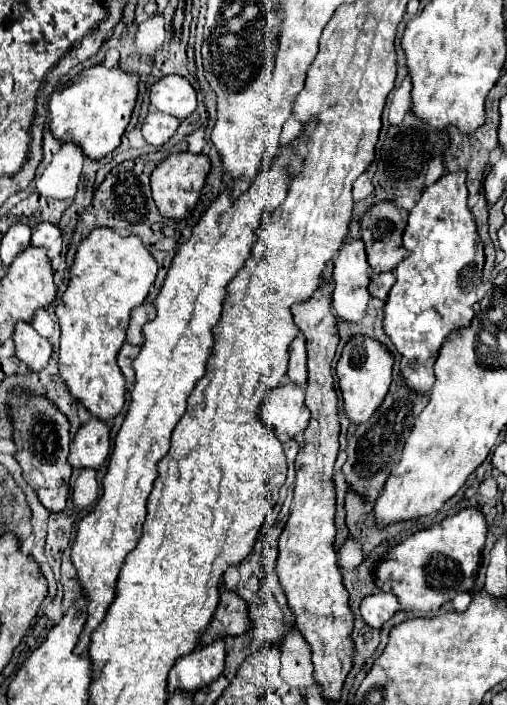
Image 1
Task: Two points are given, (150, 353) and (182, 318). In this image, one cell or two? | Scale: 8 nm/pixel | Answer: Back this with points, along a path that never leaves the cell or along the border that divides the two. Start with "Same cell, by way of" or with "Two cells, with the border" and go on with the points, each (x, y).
Same cell, by way of (167, 332)

